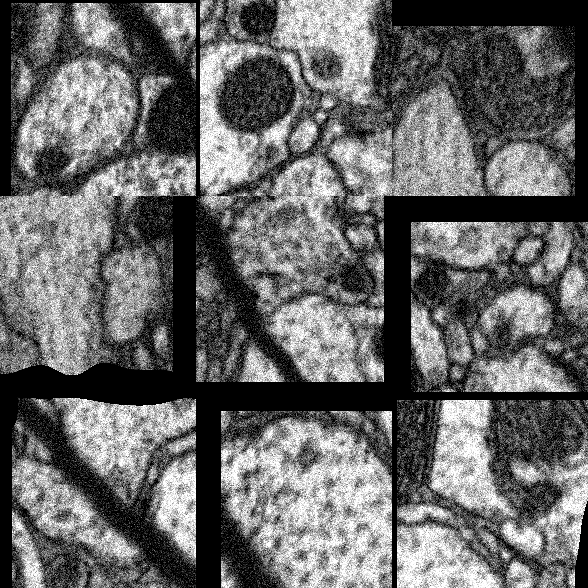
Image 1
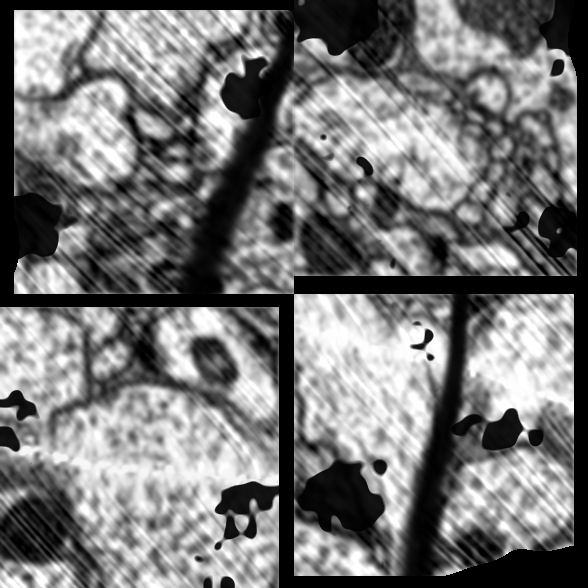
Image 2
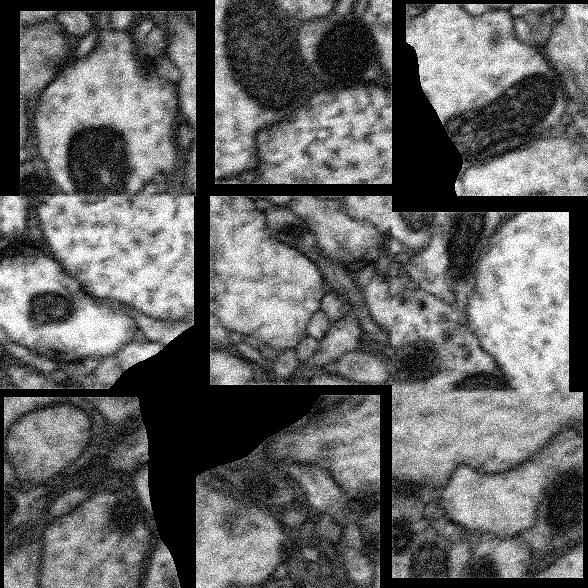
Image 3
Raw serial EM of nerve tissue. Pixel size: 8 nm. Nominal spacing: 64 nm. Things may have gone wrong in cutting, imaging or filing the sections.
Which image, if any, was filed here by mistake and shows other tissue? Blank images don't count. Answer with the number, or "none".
none

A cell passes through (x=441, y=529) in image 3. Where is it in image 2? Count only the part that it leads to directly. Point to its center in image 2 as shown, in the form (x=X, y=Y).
(x=442, y=312)

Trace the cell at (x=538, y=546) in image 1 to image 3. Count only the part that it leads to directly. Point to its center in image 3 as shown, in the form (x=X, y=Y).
(x=220, y=371)

